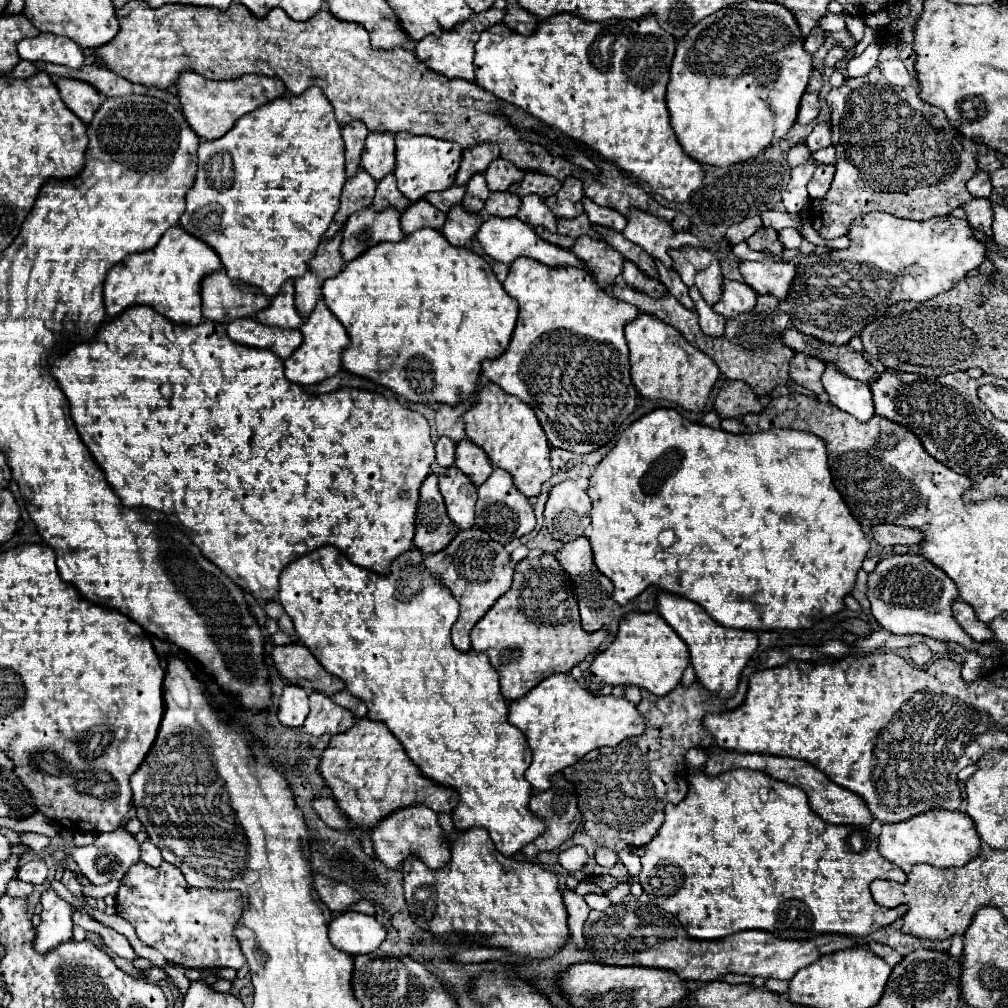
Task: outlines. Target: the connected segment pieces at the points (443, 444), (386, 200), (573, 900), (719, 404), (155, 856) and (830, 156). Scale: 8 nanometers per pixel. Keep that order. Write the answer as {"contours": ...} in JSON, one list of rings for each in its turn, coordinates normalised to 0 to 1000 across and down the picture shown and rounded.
{"contours":[[[[438,433],[432,440],[432,446],[434,446],[434,460],[439,462],[439,464],[445,464],[451,460],[451,442],[453,438],[443,435],[443,433]]],[[[386,173],[384,177],[380,177],[376,183],[374,183],[374,190],[372,190],[372,198],[370,198],[370,206],[372,208],[382,208],[386,204],[394,206],[396,210],[400,210],[408,200],[394,188],[394,183],[392,183],[392,175]]],[[[564,881],[559,885],[559,893],[561,893],[561,899],[564,903],[564,921],[566,921],[568,937],[572,938],[572,942],[578,942],[582,938],[578,933],[578,915],[584,909],[584,899],[580,897],[578,889],[570,887]]],[[[721,379],[709,397],[709,409],[713,415],[733,415],[755,407],[751,393],[739,379]]],[[[148,833],[140,837],[140,855],[144,855],[146,859],[152,859],[152,861],[156,861],[162,855],[160,843],[152,835],[148,835]]],[[[822,145],[822,147],[816,147],[816,149],[811,149],[807,153],[809,161],[811,163],[828,163],[828,147]]]]}

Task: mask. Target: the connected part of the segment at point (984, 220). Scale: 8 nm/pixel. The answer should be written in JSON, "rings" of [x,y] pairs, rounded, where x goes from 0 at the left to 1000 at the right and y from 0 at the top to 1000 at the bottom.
{"rings":[[[965,196],[953,204],[959,210],[961,222],[975,230],[977,234],[983,234],[983,218],[985,218],[985,202],[979,196]]]}

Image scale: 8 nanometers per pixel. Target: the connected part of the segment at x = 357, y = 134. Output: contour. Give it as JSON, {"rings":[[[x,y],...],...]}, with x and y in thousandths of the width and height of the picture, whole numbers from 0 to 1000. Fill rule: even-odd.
{"rings":[[[350,121],[340,127],[340,139],[342,139],[342,157],[344,157],[344,175],[352,175],[358,163],[358,151],[362,147],[362,137],[366,129],[360,121]]]}

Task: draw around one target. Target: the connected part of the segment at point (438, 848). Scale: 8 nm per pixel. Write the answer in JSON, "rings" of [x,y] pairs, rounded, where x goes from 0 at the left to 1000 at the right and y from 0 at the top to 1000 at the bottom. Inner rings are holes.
{"rings":[[[408,800],[390,806],[382,813],[378,813],[374,821],[370,821],[368,833],[374,851],[388,863],[394,863],[404,851],[414,851],[428,863],[439,861],[447,853],[445,833],[443,829],[439,829],[439,823],[434,815],[434,808],[422,800]]]}

